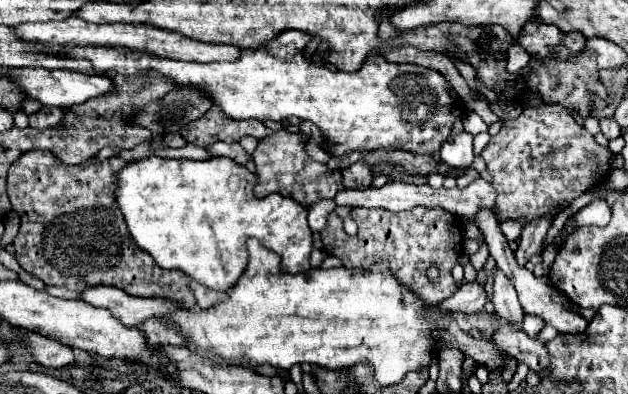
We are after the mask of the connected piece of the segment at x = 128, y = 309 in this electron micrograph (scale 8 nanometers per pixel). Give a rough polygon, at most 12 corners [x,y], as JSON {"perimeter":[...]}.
{"perimeter":[[90,287],[80,299],[108,309],[122,325],[176,309],[158,297],[130,297],[114,287]]}

